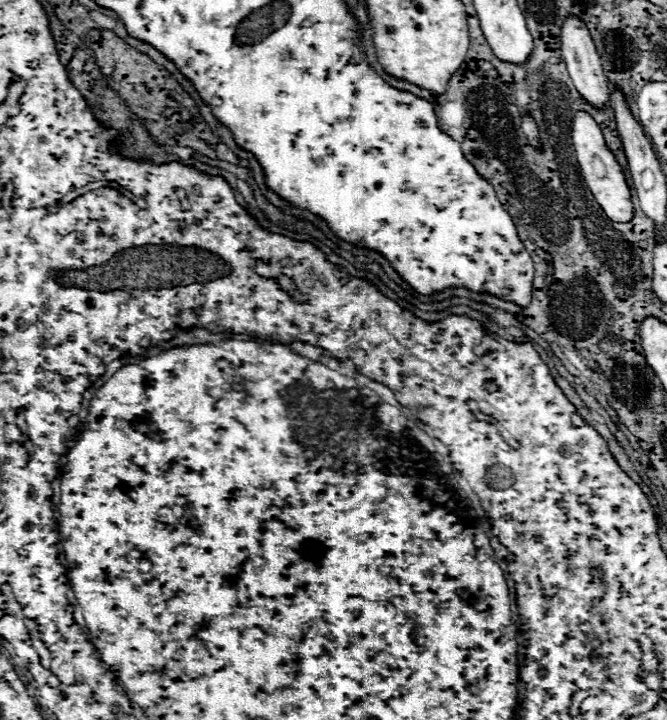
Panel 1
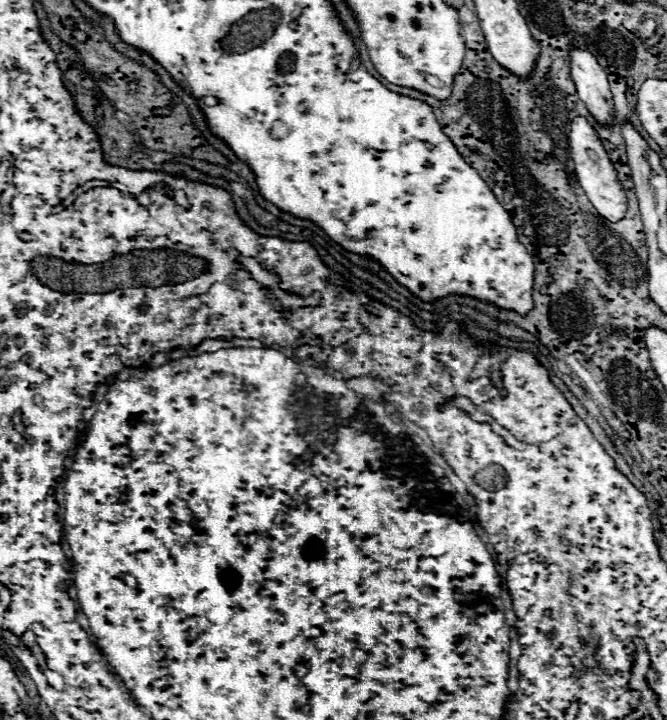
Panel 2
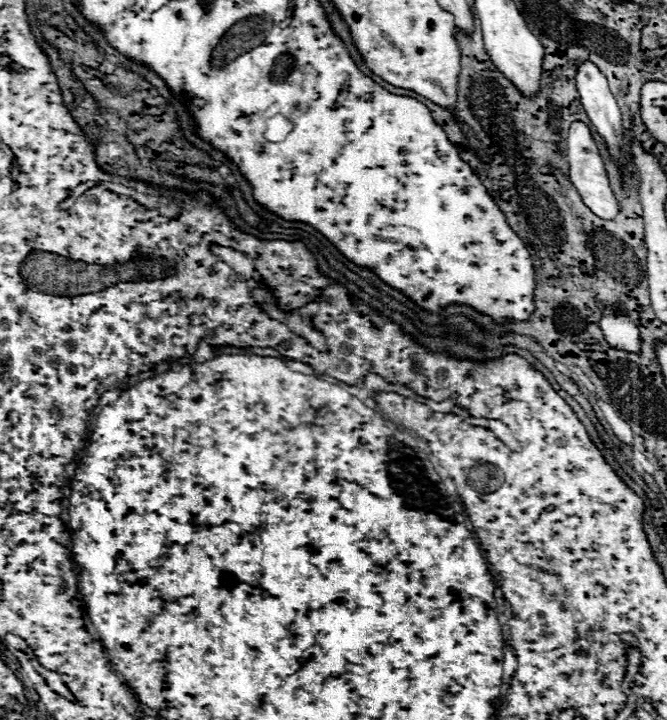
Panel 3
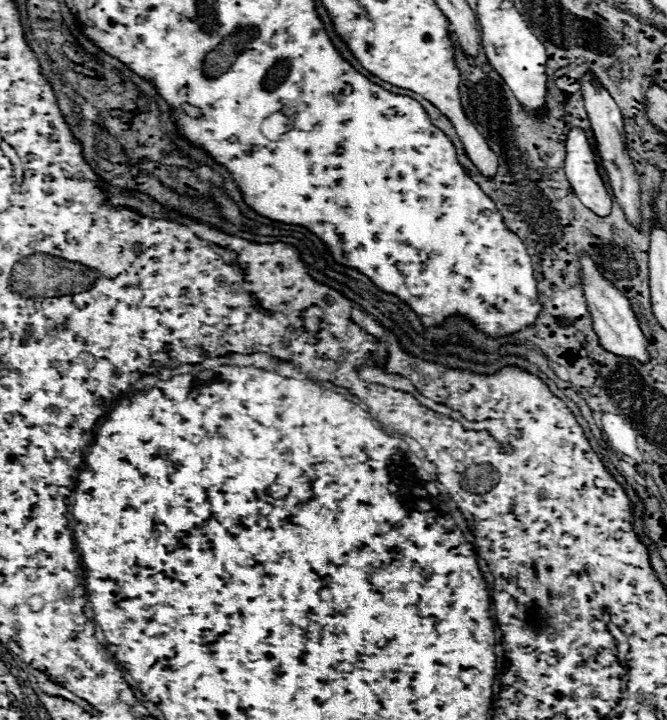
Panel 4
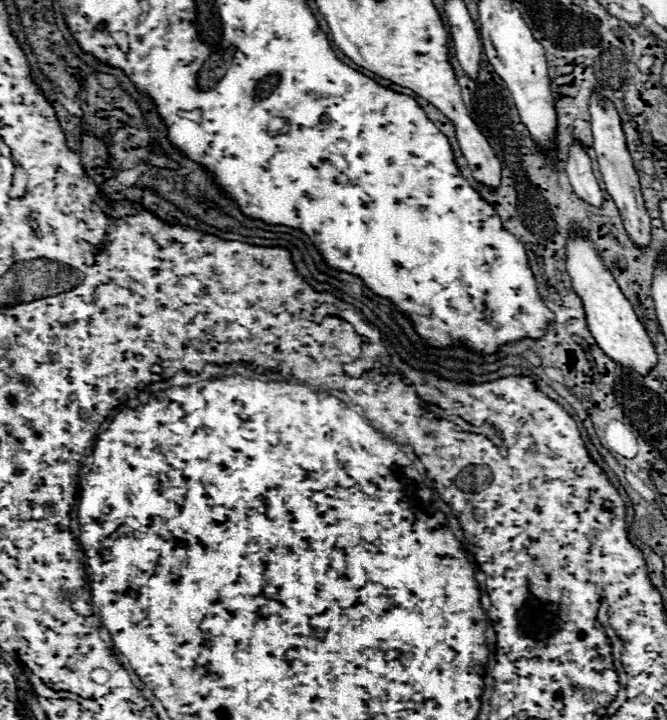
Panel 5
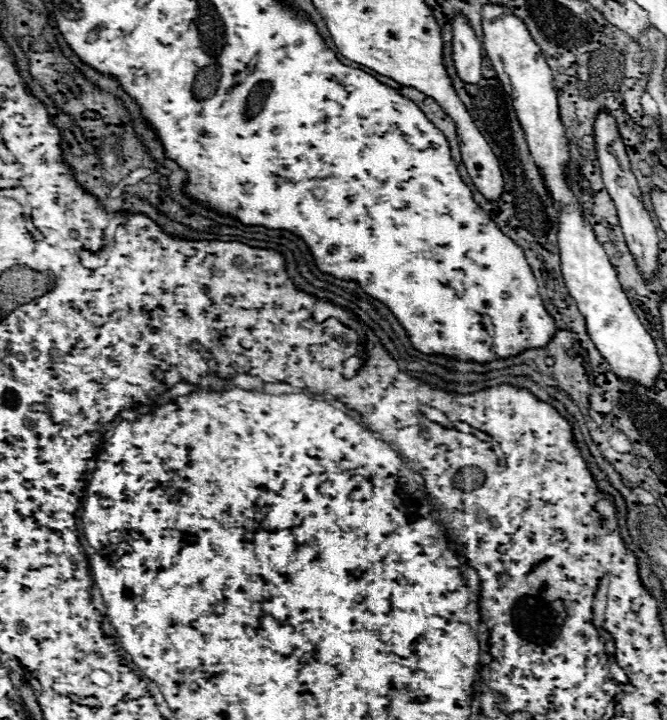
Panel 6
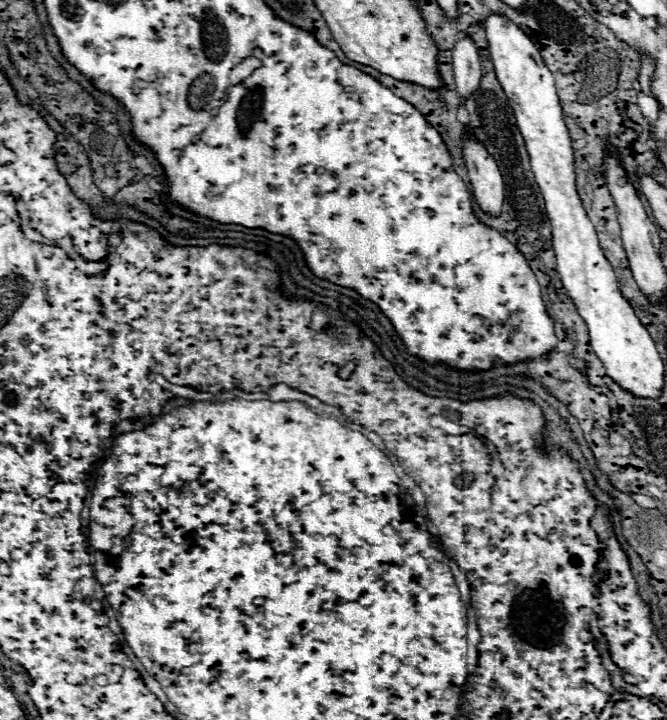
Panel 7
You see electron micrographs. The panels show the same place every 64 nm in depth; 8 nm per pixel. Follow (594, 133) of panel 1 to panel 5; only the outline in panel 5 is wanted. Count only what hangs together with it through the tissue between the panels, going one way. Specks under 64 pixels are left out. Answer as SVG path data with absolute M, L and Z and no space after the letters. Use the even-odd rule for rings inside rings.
M578 142L572 144L572 148L568 152L568 158L564 162L564 170L566 170L568 178L570 178L570 184L572 184L574 192L582 200L586 200L586 202L590 202L594 206L602 204L602 190L596 184L596 178L592 174L590 158L588 158L588 154L584 152L584 148Z

